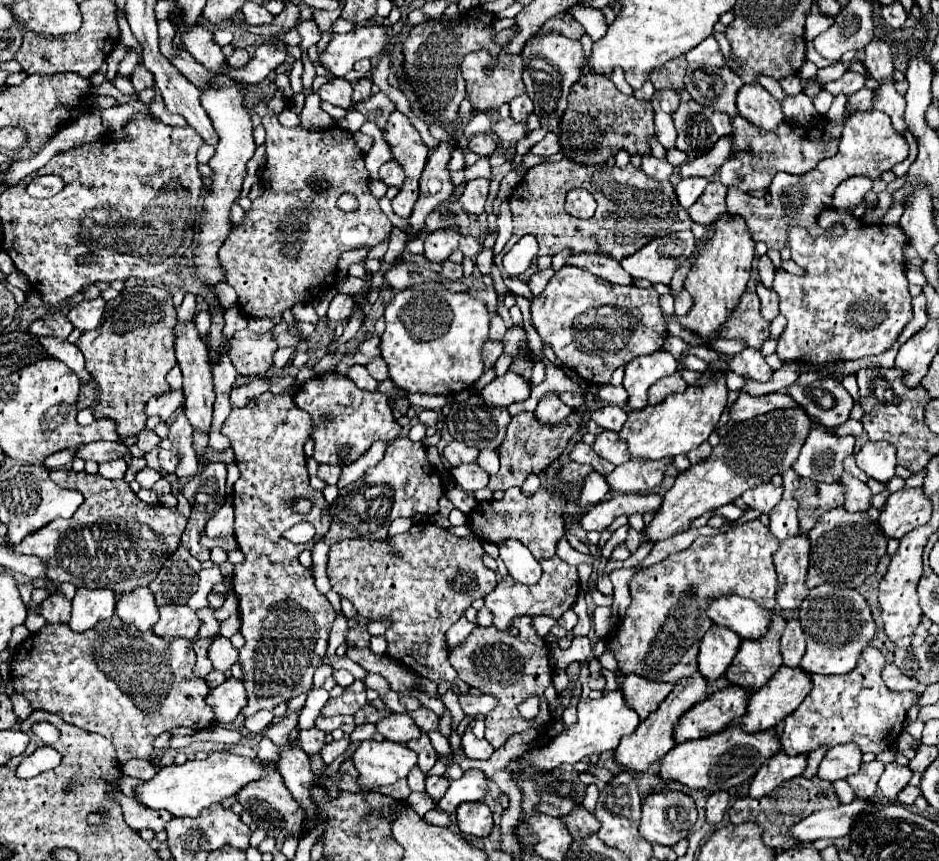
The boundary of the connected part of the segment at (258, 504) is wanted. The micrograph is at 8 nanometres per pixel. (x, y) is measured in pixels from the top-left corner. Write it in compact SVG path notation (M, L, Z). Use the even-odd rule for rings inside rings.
M270 391L250 399L240 409L232 409L232 413L222 425L222 435L230 439L236 465L240 469L240 479L234 483L234 515L236 515L234 535L240 551L246 555L246 561L234 567L232 583L234 583L234 591L238 595L238 605L240 605L240 619L242 619L240 633L246 639L238 657L238 663L246 679L244 687L246 687L248 705L242 709L246 717L254 715L260 709L272 711L278 703L286 703L292 697L308 693L312 689L312 675L316 667L322 665L322 659L328 647L328 633L336 619L336 611L330 605L330 601L316 591L312 573L304 569L298 561L300 551L312 549L312 545L318 539L306 545L296 545L282 535L286 529L294 527L300 521L310 521L316 533L320 533L320 539L328 533L328 527L330 527L330 515L328 515L330 505L326 503L322 491L312 489L308 483L306 455L302 447L310 439L310 433L312 433L310 415L298 409L288 393L272 395ZM296 499L312 501L312 509L308 515L300 515L292 509L292 503Z

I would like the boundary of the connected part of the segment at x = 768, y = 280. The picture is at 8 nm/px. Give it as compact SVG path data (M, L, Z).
M768 255L760 257L758 261L758 273L760 273L760 283L766 287L766 289L772 289L772 279L774 279L774 265L770 261Z

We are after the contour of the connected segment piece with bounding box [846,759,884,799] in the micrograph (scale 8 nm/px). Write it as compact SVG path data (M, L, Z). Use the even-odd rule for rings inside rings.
M874 759L872 763L862 763L860 771L856 775L846 777L846 781L852 785L856 797L872 799L878 791L878 779L880 779L882 771L884 771L884 763Z

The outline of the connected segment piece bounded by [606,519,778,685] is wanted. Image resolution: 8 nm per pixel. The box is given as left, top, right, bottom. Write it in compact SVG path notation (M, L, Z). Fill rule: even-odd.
M752 519L748 523L730 527L726 533L714 537L698 537L686 551L674 553L668 559L638 571L628 583L632 603L628 605L626 615L614 631L612 639L606 639L606 651L610 651L616 657L622 677L636 673L650 681L674 685L682 677L690 677L698 669L696 655L700 639L712 627L712 619L706 615L704 607L708 607L708 603L718 597L740 595L754 599L764 609L776 609L776 573L772 563L774 551L778 551L778 539L770 533L770 529L764 523L760 523L760 519Z

